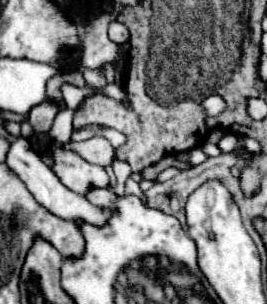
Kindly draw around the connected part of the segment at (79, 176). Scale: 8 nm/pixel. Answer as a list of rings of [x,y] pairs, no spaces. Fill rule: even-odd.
[[[52,142],[50,152],[54,156],[54,172],[60,178],[60,182],[78,192],[78,194],[88,194],[90,188],[108,188],[110,178],[102,166],[90,164],[78,154],[62,148],[60,142]]]

